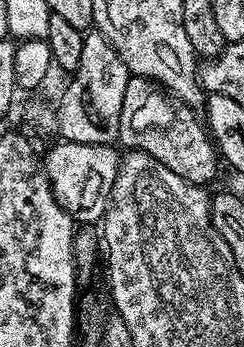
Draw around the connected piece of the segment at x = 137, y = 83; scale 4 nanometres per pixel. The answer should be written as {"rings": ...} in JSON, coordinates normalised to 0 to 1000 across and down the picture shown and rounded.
{"rings":[[[533,216],[504,271],[504,320],[488,326],[480,398],[492,424],[619,444],[619,455],[668,467],[668,478],[734,501],[734,513],[787,530],[857,536],[889,507],[898,438],[844,360],[807,349],[807,331],[795,314],[697,277],[660,245]]]}

